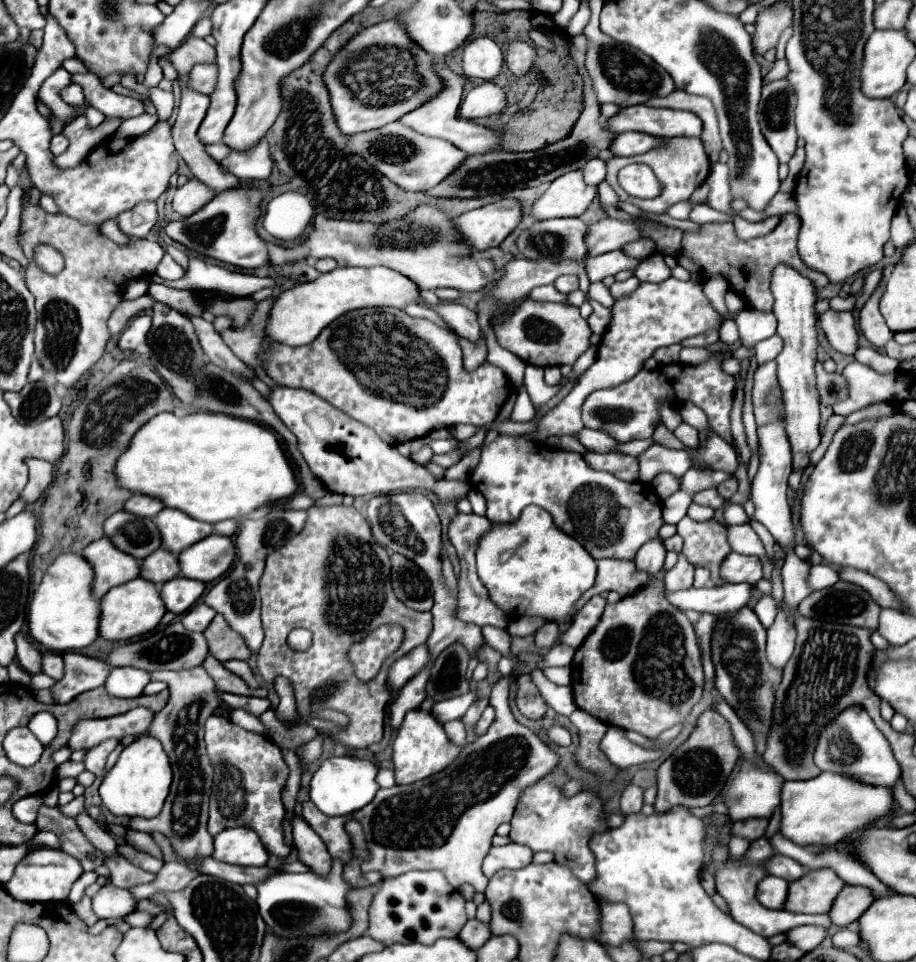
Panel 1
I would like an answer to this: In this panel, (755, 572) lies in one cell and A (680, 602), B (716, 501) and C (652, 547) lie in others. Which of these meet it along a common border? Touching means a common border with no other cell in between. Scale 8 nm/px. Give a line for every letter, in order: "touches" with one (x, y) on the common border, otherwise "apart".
A: touches (738, 582)
B: apart
C: apart

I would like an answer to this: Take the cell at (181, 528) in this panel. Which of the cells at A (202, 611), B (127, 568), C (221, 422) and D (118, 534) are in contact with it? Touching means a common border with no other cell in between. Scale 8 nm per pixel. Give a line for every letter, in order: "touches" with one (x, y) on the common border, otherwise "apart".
A: apart
B: apart
C: touches (189, 515)
D: touches (158, 530)

